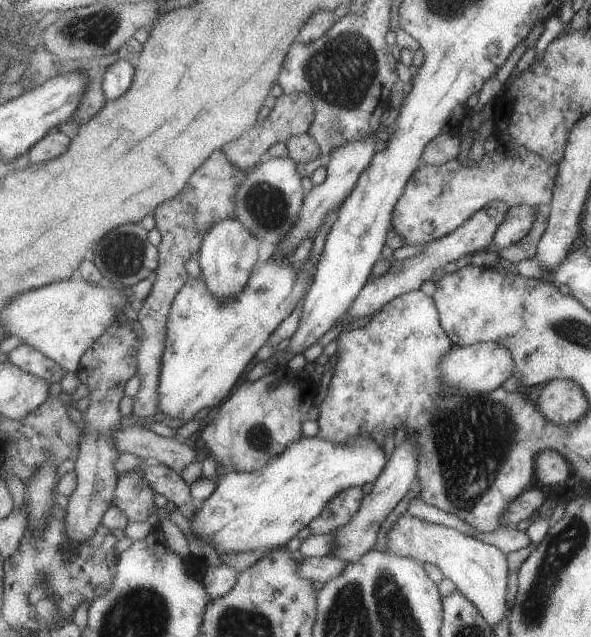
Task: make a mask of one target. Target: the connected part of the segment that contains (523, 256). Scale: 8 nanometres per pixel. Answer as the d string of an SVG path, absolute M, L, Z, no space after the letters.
M537 206L535 208L537 208L537 212L534 214L534 222L528 234L516 244L496 250L498 257L515 263L521 260L531 259L535 255L536 245L541 234L545 231L547 218L545 209L540 209Z

